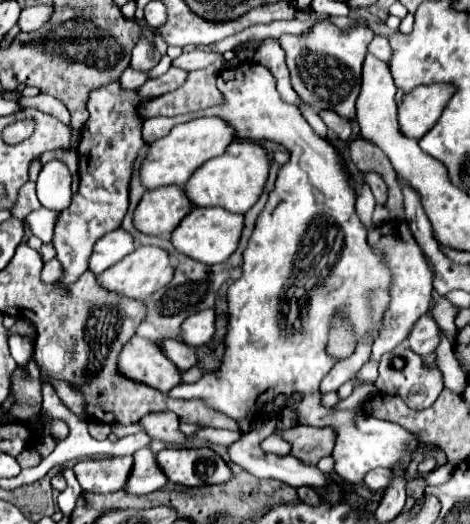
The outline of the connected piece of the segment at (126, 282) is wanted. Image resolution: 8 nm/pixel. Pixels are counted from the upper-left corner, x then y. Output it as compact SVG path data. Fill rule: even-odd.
M140 246L132 254L124 256L118 264L98 274L96 280L108 292L118 292L120 296L126 296L132 300L144 300L146 296L154 294L158 288L166 286L172 280L172 274L174 274L174 264L164 250L156 246Z

